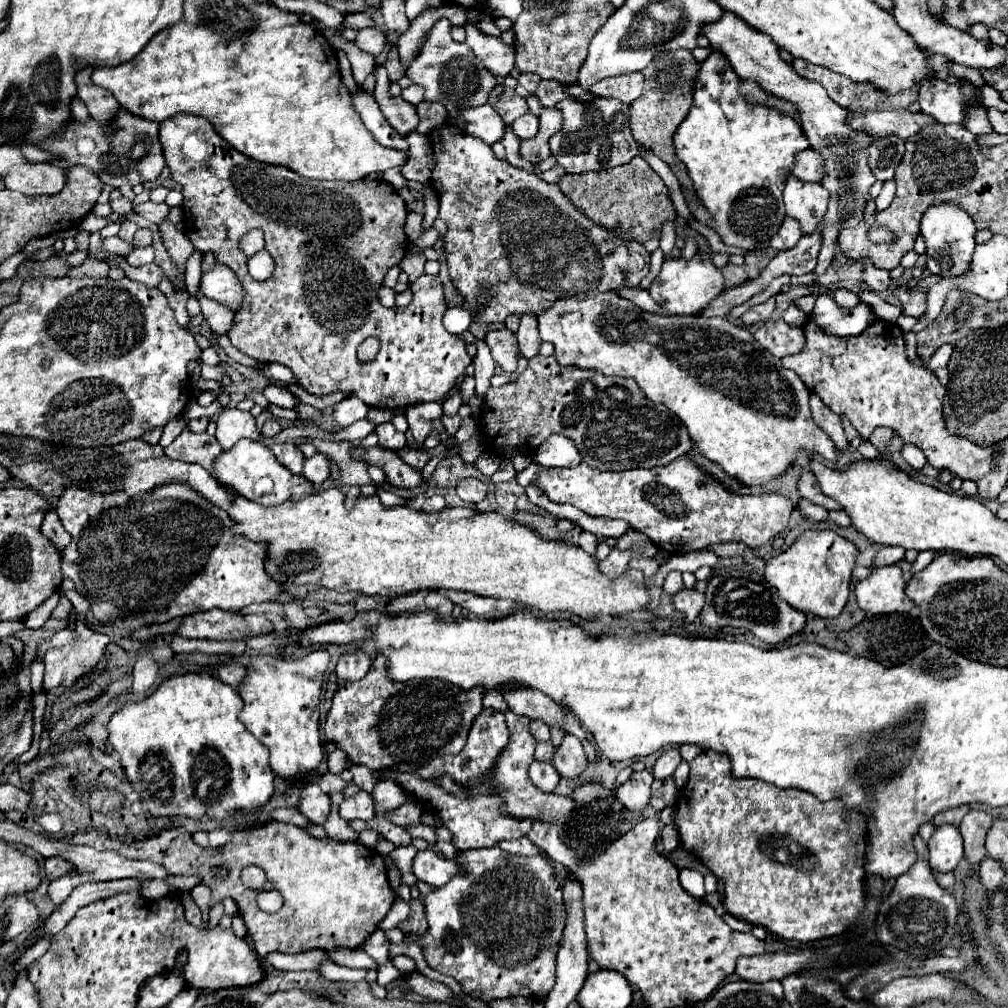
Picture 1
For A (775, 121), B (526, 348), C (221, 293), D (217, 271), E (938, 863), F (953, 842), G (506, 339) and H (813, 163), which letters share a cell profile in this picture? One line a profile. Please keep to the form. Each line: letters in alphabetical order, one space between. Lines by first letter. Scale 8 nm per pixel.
A
B
C D
E F
G
H

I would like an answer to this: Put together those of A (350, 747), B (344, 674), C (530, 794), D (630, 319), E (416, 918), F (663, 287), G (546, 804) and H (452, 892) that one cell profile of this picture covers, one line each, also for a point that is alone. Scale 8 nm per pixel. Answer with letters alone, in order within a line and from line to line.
A
B
C G
D
E
F
H

